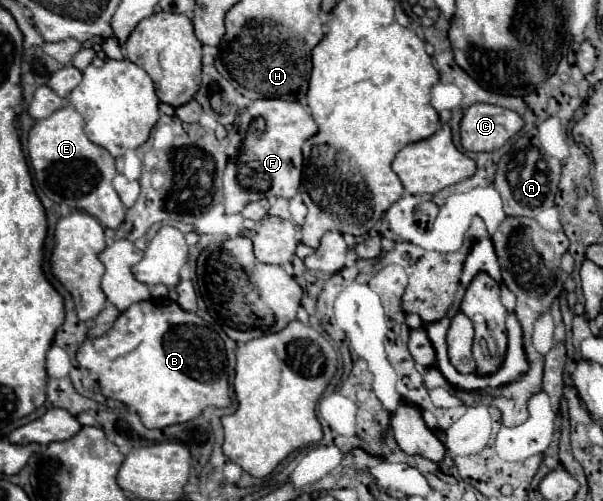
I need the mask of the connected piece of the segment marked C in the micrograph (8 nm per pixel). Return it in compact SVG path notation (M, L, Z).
M476 103L464 111L460 123L462 147L468 151L494 151L522 127L524 121L516 111L490 103Z

